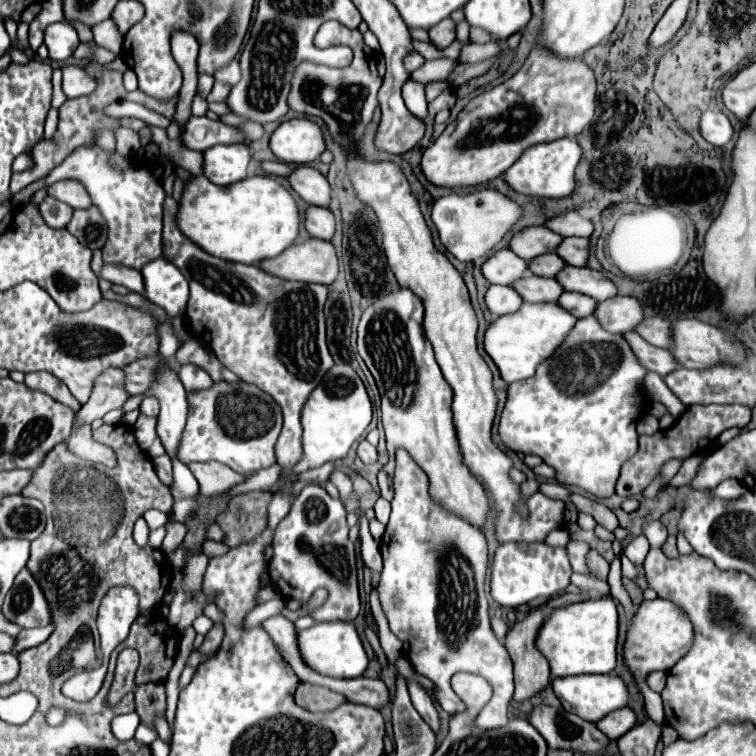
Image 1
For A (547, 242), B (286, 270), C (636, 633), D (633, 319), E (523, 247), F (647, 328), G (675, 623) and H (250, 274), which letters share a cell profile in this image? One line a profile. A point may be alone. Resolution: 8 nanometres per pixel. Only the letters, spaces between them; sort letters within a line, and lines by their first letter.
A E
B
C G
D
F
H

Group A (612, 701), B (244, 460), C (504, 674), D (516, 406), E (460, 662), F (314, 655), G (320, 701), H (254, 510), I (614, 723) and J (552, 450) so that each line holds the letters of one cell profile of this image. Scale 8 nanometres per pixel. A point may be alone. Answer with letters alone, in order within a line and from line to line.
A
B
C E
D J
F
G
H
I

